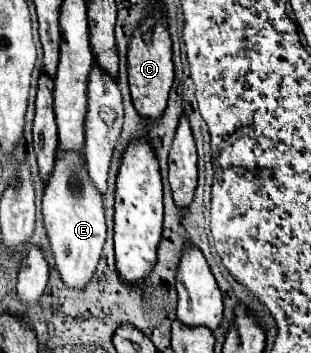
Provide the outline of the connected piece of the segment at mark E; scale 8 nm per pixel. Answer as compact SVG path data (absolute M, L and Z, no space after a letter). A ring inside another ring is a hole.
M57 153L57 161L43 195L43 225L61 281L69 289L85 289L101 259L107 227L101 195L97 195L93 183L89 183L89 175L85 175L85 163L77 159L77 155ZM73 179L77 179L77 187L73 187Z

